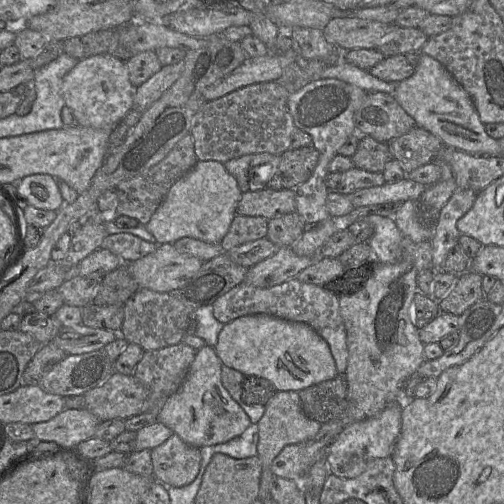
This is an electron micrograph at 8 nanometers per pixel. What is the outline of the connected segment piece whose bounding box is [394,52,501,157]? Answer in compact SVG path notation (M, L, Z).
M420 52L414 73L397 83L394 98L415 120L416 127L437 136L444 147L455 148L471 155L501 156L498 140L489 137L475 106L460 84L436 59Z

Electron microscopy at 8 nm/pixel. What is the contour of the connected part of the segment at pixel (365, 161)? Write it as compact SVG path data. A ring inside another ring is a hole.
M361 136L351 159L356 168L382 173L392 160L392 155L387 143L378 142L369 136Z

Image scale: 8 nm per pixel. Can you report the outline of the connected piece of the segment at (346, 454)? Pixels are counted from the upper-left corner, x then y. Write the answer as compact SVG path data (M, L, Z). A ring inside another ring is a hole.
M404 400L386 407L376 417L354 422L346 426L327 448L329 473L340 478L356 478L375 459L392 456L401 431L401 414Z

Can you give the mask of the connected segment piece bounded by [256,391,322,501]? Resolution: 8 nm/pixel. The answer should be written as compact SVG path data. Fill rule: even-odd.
M277 391L266 403L265 413L257 423L258 443L257 455L261 465L259 499L270 499L271 485L275 475L271 471L271 464L281 450L292 444L300 444L313 439L319 432L321 425L319 422L308 418L301 407L299 394L296 391Z

